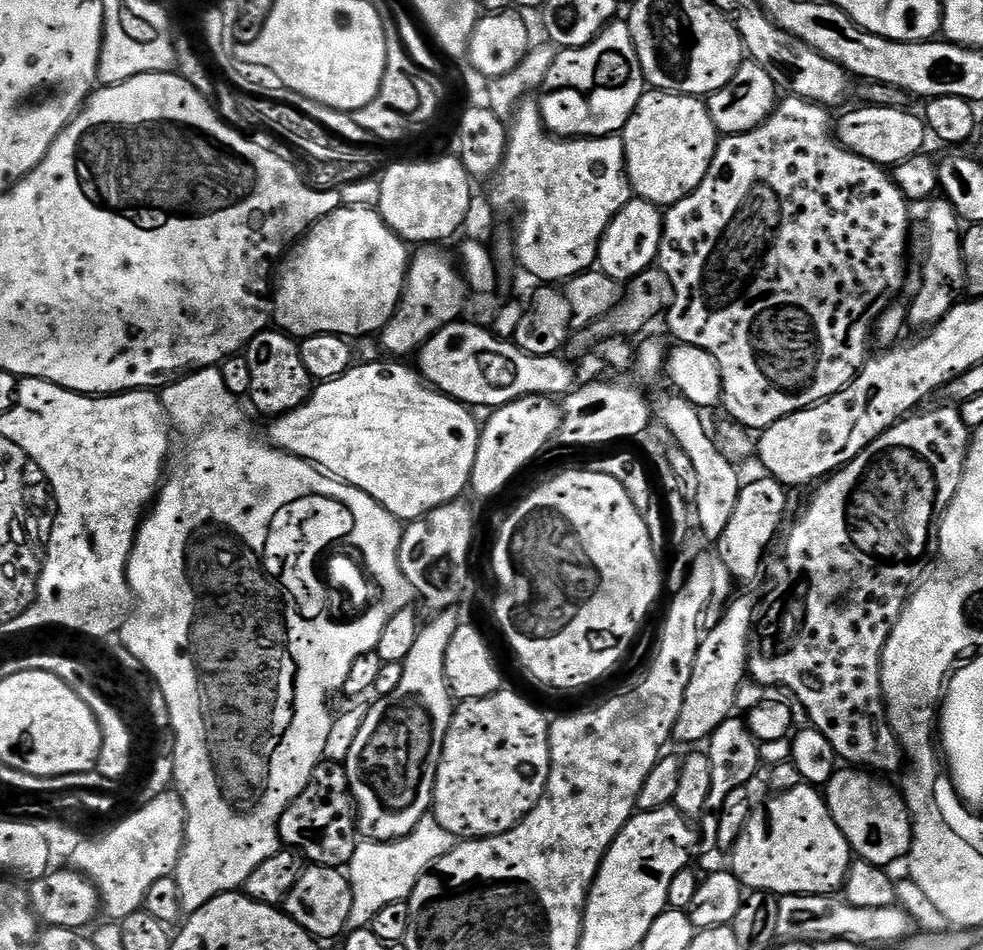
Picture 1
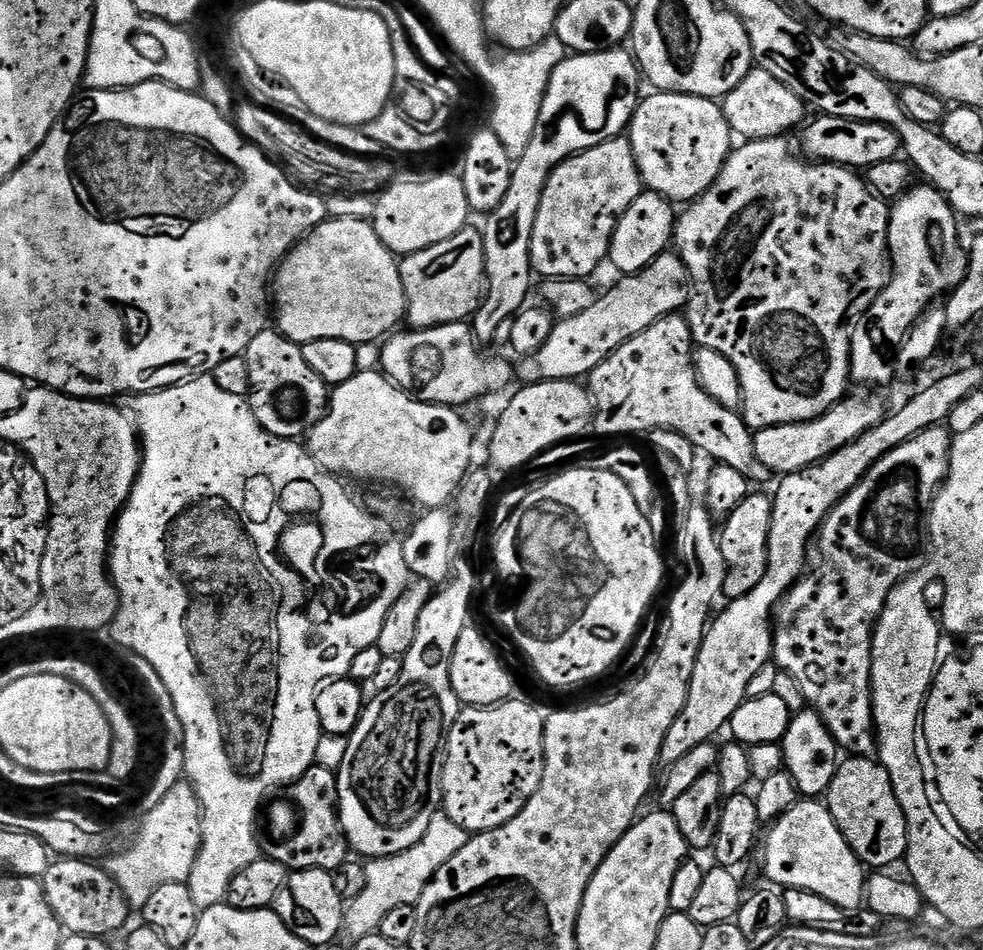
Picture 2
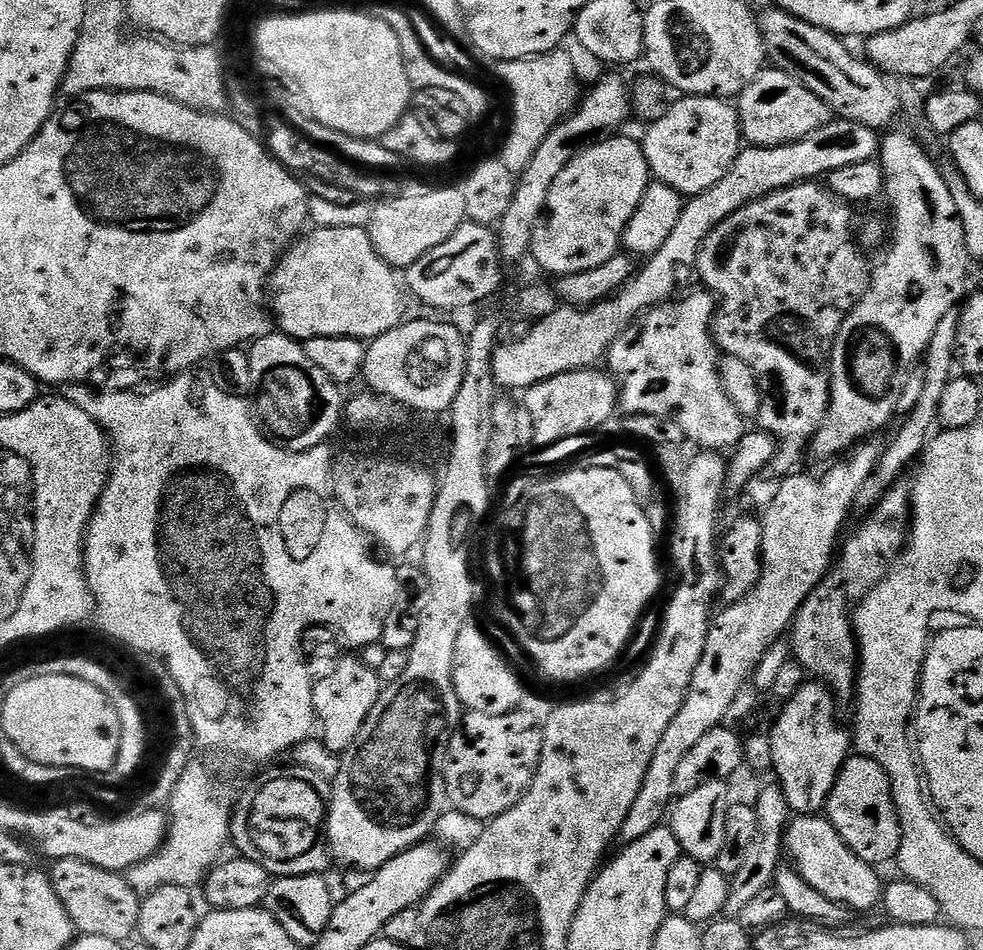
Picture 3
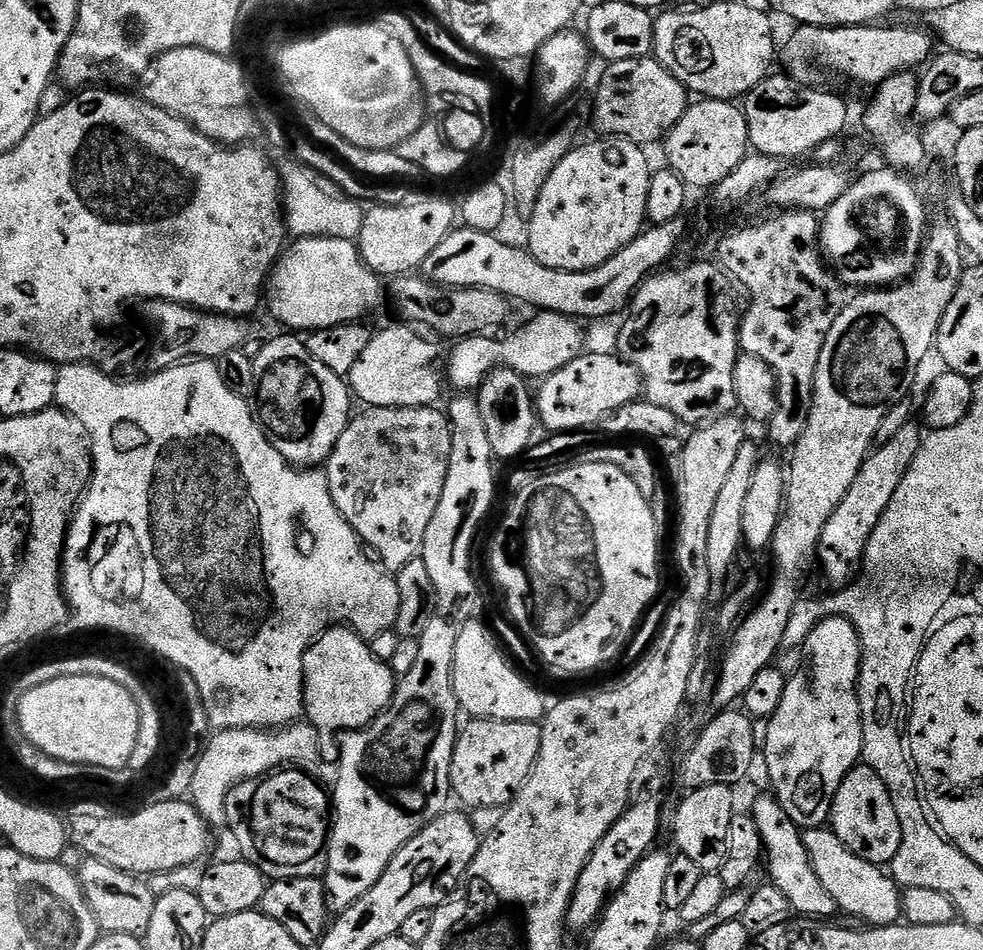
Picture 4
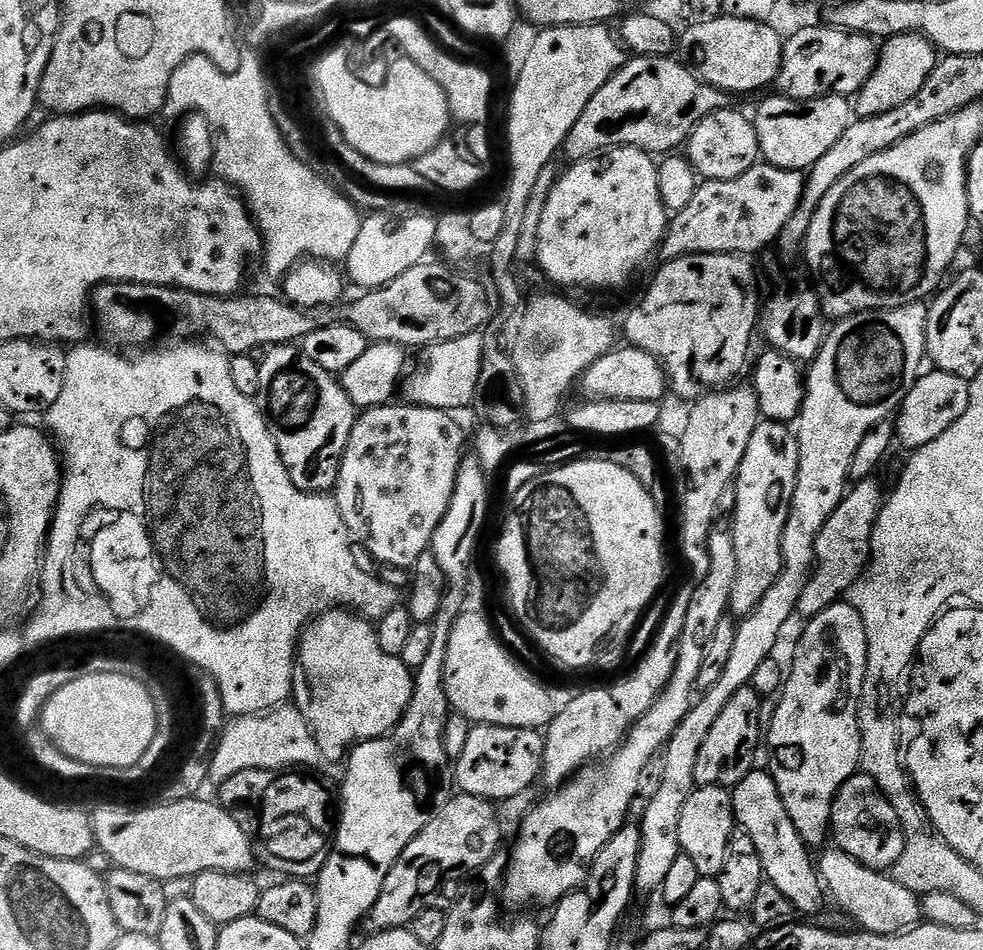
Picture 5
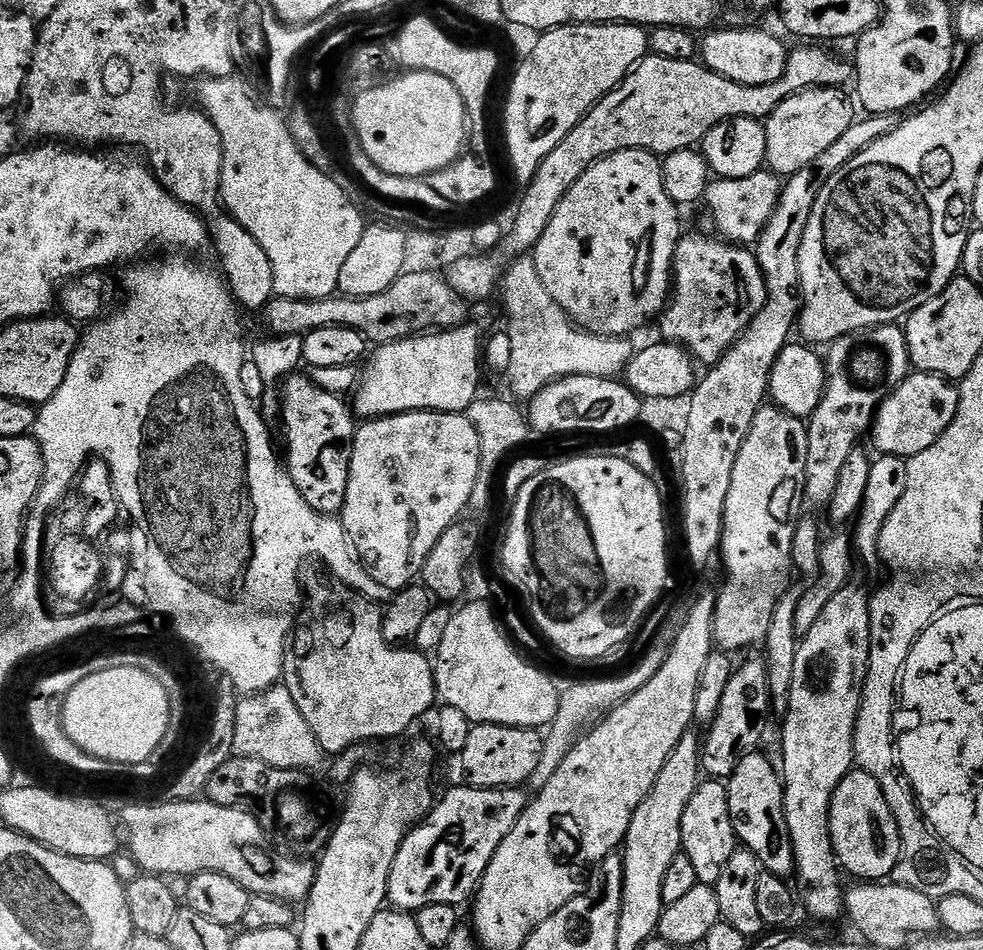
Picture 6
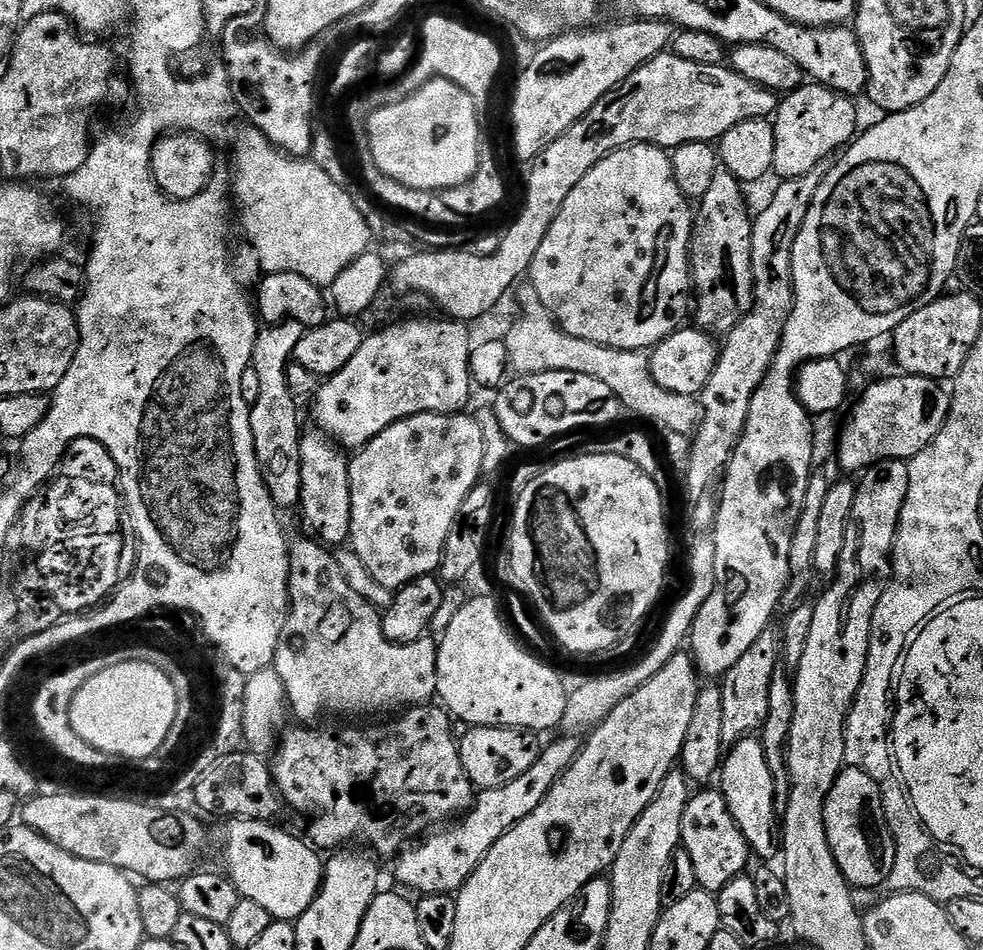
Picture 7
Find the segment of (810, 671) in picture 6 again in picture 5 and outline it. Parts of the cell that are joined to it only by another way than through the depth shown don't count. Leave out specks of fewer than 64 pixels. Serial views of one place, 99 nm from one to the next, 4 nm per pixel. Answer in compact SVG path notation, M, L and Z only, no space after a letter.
M847 602L822 610L822 614L818 614L803 626L804 633L800 636L800 645L797 646L796 657L792 660L784 693L778 696L773 722L766 729L766 748L772 751L770 771L778 786L778 794L782 794L786 814L790 814L794 830L798 830L802 842L806 842L809 849L816 850L821 847L819 844L824 839L829 839L832 807L838 790L850 777L857 775L860 768L860 699L866 678L868 639L866 626L858 610L854 610L854 606Z

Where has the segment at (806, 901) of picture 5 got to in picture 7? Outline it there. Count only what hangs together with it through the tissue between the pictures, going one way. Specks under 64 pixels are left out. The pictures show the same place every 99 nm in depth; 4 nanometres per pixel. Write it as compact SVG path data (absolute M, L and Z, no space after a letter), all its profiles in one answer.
M755 735L747 736L727 749L718 773L719 791L726 798L726 806L746 838L751 855L761 856L761 861L772 862L782 852L782 820L778 815L776 787L766 762L766 750Z

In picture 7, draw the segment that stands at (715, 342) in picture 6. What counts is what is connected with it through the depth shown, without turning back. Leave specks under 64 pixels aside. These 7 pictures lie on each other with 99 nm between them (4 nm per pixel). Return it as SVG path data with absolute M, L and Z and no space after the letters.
M721 167L694 212L690 249L694 320L696 316L695 323L709 334L727 334L752 308L754 270L750 262L750 242L754 216L751 211L748 213L744 191L742 181Z

